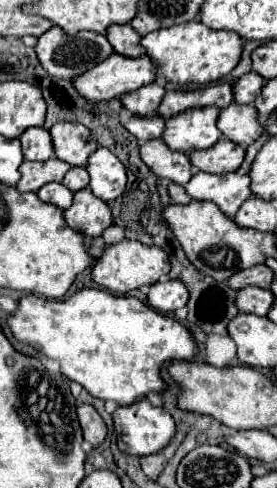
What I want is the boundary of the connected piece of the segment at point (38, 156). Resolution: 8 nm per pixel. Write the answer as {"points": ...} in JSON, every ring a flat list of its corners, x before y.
{"points":[[31,127,19,137,23,145,23,157,27,161,47,161,53,157,53,141,47,129]]}

